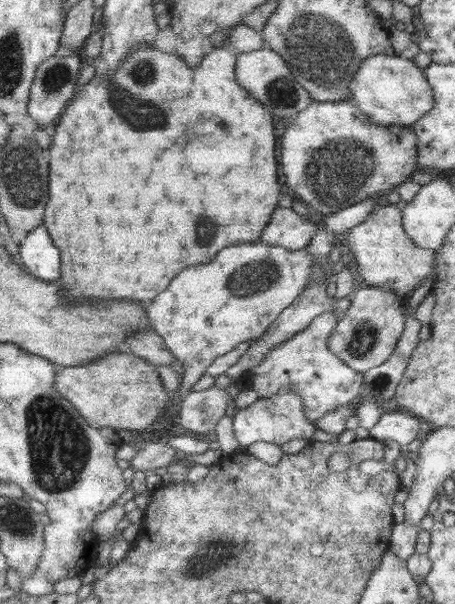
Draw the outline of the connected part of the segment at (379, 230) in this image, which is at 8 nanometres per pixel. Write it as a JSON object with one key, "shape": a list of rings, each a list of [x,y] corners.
{"shape":[[[396,205],[378,206],[362,224],[354,226],[346,236],[347,253],[358,266],[355,277],[362,285],[391,291],[401,299],[412,295],[435,268],[435,251],[416,246],[402,226],[402,212]]]}

